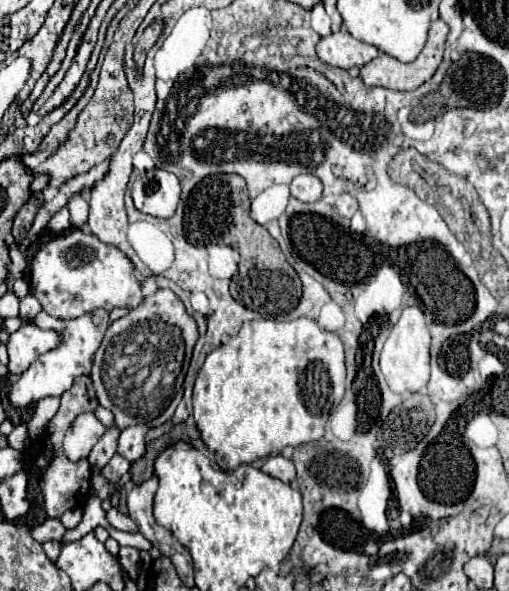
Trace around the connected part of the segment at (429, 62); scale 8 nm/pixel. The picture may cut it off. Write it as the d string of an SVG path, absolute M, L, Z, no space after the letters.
M437 19L431 23L431 29L429 29L429 39L427 39L427 45L425 49L421 51L421 55L411 61L411 63L403 63L403 61L397 61L395 57L391 55L385 55L381 53L375 61L369 61L367 65L361 67L359 71L359 77L363 79L363 83L367 87L385 87L385 89L393 89L393 91L413 91L417 89L419 85L423 85L425 81L429 81L433 77L433 73L437 71L441 59L443 59L443 49L445 49L445 39L447 39L447 31L449 27Z

